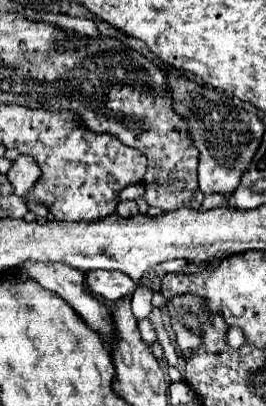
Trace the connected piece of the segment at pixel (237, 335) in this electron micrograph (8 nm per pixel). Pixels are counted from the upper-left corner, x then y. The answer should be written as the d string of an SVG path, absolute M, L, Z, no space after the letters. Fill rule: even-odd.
M229 327L229 331L227 331L225 339L227 339L227 345L229 345L229 347L233 347L233 349L239 349L239 347L243 347L243 345L247 343L247 341L245 341L243 331L241 331L241 329L237 329L237 327Z

